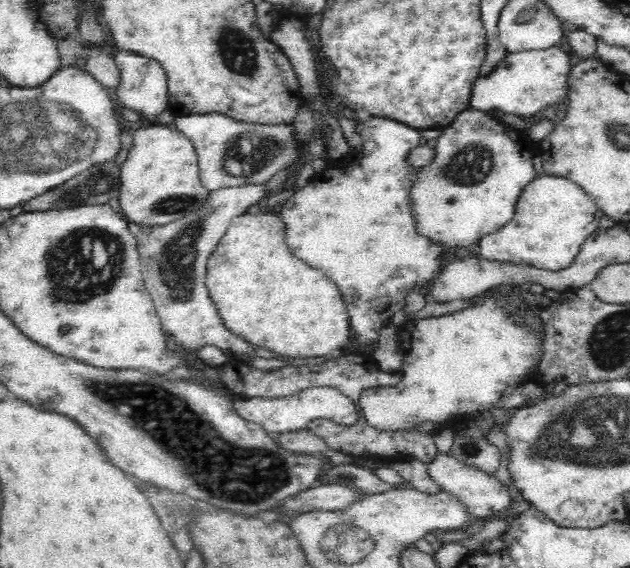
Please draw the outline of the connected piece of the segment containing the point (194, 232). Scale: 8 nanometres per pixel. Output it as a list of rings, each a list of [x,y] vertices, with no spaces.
[[[266,183],[215,189],[208,195],[208,201],[206,201],[204,207],[197,209],[194,213],[189,213],[186,217],[172,221],[172,223],[150,227],[146,230],[140,224],[129,222],[128,229],[137,239],[142,277],[160,316],[162,331],[164,335],[174,335],[176,342],[183,349],[184,358],[189,361],[196,359],[195,353],[203,345],[216,346],[222,349],[226,355],[232,355],[233,357],[252,355],[256,351],[256,345],[246,342],[242,336],[228,330],[222,316],[218,314],[216,304],[210,298],[210,292],[208,292],[205,281],[208,260],[216,249],[216,245],[230,227],[232,220],[239,215],[246,214],[248,207],[258,203],[266,195],[266,191]]]

